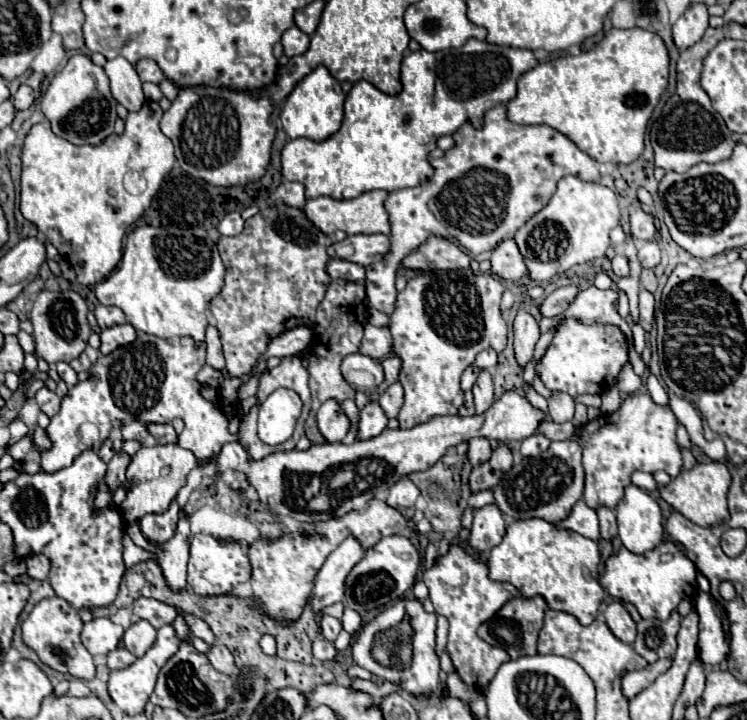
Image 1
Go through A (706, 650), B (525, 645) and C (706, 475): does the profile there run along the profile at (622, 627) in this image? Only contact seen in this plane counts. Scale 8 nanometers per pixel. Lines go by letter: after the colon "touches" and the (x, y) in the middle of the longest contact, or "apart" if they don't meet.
A: apart
B: apart
C: apart

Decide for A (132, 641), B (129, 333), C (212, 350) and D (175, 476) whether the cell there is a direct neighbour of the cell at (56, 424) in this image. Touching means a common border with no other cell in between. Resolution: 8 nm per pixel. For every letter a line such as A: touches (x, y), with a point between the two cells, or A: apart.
A: apart
B: touches (122, 346)
C: touches (205, 352)
D: touches (190, 450)

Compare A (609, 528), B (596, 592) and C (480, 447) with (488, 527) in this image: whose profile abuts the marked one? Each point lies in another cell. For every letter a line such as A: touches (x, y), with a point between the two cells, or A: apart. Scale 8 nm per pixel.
A: apart
B: touches (503, 536)
C: apart

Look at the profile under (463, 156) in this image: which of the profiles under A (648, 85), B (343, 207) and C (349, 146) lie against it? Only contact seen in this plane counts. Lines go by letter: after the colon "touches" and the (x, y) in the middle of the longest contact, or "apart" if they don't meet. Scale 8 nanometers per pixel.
A: touches (557, 130)
B: touches (387, 214)
C: touches (481, 122)

